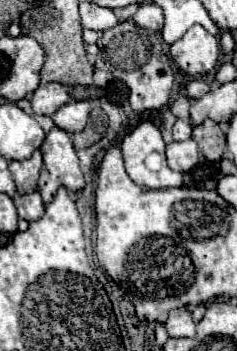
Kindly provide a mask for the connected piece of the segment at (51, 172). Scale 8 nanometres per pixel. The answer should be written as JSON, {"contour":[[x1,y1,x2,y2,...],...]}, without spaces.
{"contour":[[54,127,44,143,42,143,42,157,44,157,44,171,38,179,38,191,48,205,60,187,66,187,72,193,84,189,84,175,80,171,80,163,72,141,66,131]]}

